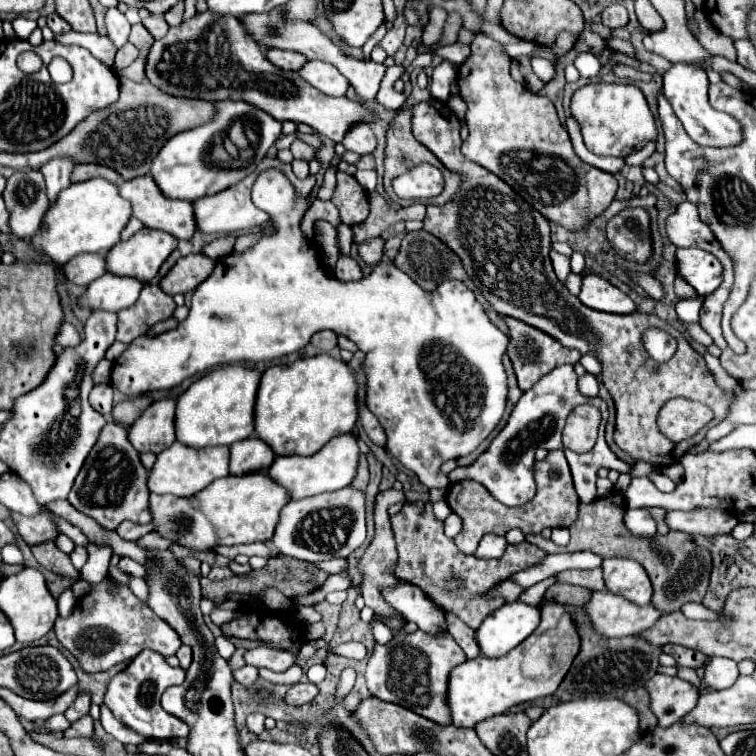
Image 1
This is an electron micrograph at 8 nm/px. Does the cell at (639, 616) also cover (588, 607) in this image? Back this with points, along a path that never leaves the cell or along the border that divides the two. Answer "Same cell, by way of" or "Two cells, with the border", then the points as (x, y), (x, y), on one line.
Same cell, by way of (626, 608)

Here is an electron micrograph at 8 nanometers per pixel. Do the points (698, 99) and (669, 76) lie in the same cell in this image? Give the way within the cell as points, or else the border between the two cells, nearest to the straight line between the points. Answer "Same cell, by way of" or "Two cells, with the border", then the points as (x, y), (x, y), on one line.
Same cell, by way of (687, 82)

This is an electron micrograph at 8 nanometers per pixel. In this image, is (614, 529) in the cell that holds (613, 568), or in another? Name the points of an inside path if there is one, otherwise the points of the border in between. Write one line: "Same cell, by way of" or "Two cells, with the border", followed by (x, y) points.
Two cells, with the border (603, 559), (633, 559), (642, 565), (653, 587), (651, 604)

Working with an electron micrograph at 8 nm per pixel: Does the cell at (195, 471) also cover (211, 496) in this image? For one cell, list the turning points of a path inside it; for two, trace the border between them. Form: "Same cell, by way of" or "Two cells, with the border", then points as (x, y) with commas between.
Two cells, with the border (151, 494), (191, 497), (196, 493), (202, 492), (202, 489), (209, 487), (215, 480), (227, 477), (229, 474)

